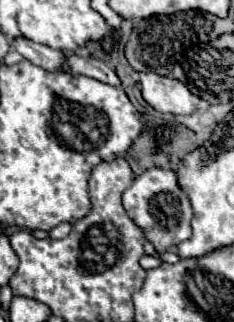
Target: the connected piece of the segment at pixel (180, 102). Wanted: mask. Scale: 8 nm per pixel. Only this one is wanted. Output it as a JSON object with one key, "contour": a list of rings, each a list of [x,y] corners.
{"contour":[[[140,73],[140,89],[146,103],[160,113],[190,115],[196,111],[198,97],[178,79],[158,73]]]}

